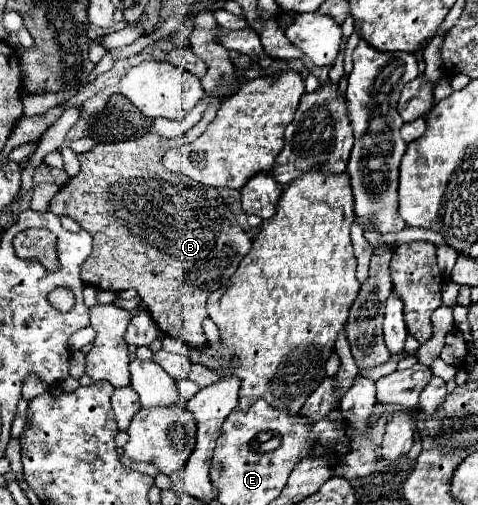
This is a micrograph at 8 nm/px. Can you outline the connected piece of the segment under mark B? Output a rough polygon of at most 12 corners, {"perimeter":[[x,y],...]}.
{"perimeter":[[182,139],[94,145],[52,213],[94,239],[84,283],[136,289],[206,345],[252,241]]}

